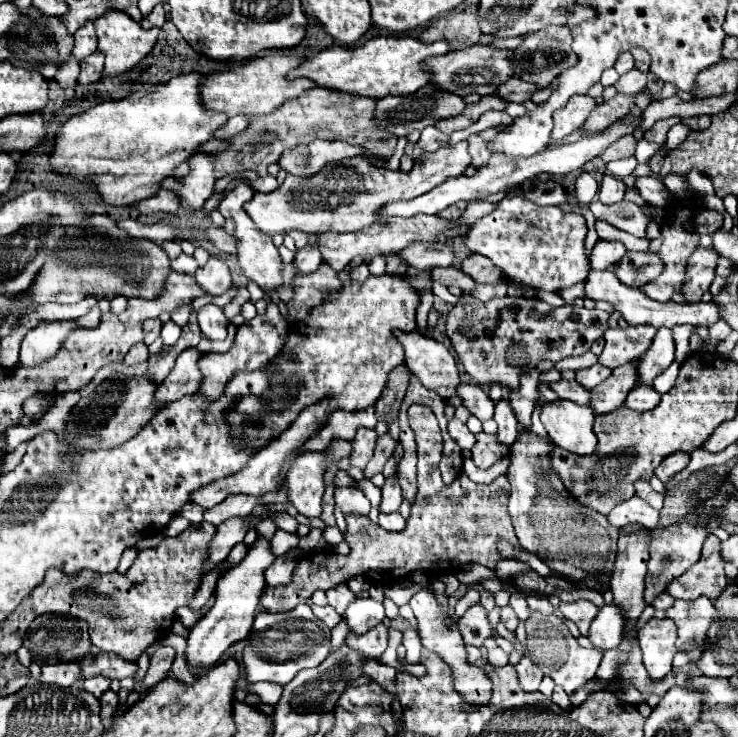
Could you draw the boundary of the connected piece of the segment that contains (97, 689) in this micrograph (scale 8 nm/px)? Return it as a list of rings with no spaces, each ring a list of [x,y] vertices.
[[[93,677],[93,679],[87,679],[83,681],[83,689],[93,693],[95,697],[101,697],[105,691],[109,691],[109,679],[103,679],[103,677]]]

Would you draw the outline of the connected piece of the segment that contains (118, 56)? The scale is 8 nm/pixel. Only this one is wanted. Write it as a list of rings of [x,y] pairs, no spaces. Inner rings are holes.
[[[107,11],[103,17],[99,17],[95,21],[95,31],[97,31],[97,51],[105,53],[103,75],[109,75],[109,77],[133,69],[153,49],[159,35],[159,29],[143,31],[137,21],[133,21],[129,15],[121,11]]]

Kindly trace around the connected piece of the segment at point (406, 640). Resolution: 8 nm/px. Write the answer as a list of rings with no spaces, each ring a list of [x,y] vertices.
[[[407,627],[403,631],[403,645],[407,649],[407,661],[415,663],[415,659],[419,659],[419,655],[421,655],[421,641],[413,627]]]

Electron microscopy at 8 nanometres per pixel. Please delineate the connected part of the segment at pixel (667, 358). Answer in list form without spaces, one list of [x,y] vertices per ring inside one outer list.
[[[659,329],[651,347],[647,349],[647,355],[639,361],[639,383],[653,385],[653,379],[661,375],[671,363],[673,363],[675,343],[671,337],[671,329]]]

